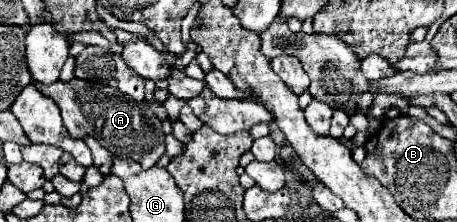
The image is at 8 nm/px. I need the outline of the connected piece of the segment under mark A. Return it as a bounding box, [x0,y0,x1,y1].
[34,78,166,168]

